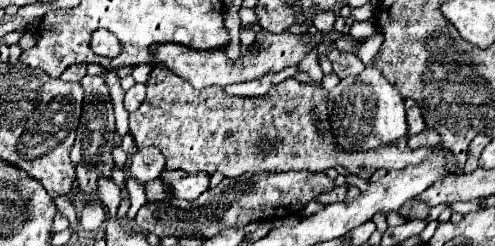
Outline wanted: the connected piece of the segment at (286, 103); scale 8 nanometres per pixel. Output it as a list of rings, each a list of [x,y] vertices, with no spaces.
[[[176,79],[176,87],[172,87],[170,81],[162,81],[162,83],[150,83],[148,91],[146,91],[146,99],[144,103],[134,111],[130,113],[130,133],[134,135],[136,139],[136,145],[138,147],[158,147],[166,159],[166,169],[182,169],[186,173],[222,173],[224,177],[230,177],[230,179],[236,179],[244,173],[268,173],[268,171],[300,171],[300,169],[306,169],[306,171],[326,171],[330,167],[336,167],[336,165],[342,165],[346,167],[352,175],[360,177],[360,179],[370,179],[370,175],[384,167],[384,169],[406,169],[408,165],[420,165],[426,161],[428,155],[432,155],[432,147],[420,147],[420,149],[410,149],[406,139],[402,139],[400,143],[394,143],[390,147],[380,147],[380,149],[374,149],[374,151],[366,151],[366,153],[348,153],[348,151],[340,151],[334,143],[334,137],[332,137],[332,129],[330,129],[330,123],[328,123],[328,111],[326,111],[326,91],[322,87],[314,87],[314,85],[306,85],[306,83],[298,83],[296,79],[286,79],[282,81],[280,85],[276,85],[272,89],[270,95],[266,95],[266,99],[244,99],[244,97],[228,97],[220,87],[208,87],[208,89],[192,89],[192,85],[188,85],[188,81],[182,81],[182,79]]]

